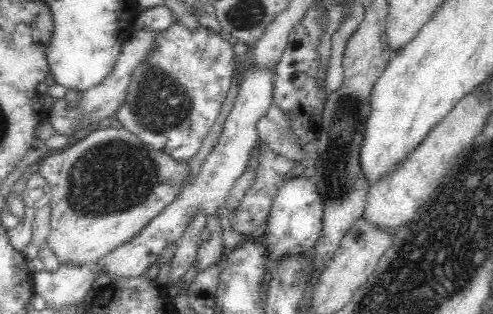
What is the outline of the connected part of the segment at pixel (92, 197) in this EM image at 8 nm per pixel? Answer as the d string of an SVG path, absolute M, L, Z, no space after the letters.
M101 128L93 130L84 138L78 140L71 146L54 150L49 152L43 159L41 159L35 166L38 171L45 177L52 188L52 197L49 207L49 234L45 238L45 245L56 256L59 264L65 265L91 265L101 260L105 255L113 252L118 246L129 242L131 238L137 236L139 231L154 217L157 216L170 202L173 202L179 194L181 184L187 180L187 173L189 172L189 165L175 161L163 151L157 151L153 147L149 147L143 141L139 140L137 136L123 128Z

